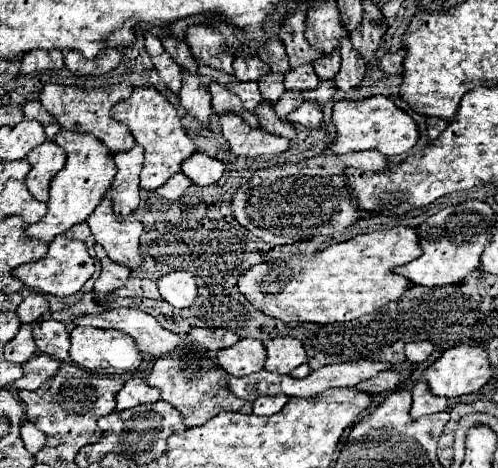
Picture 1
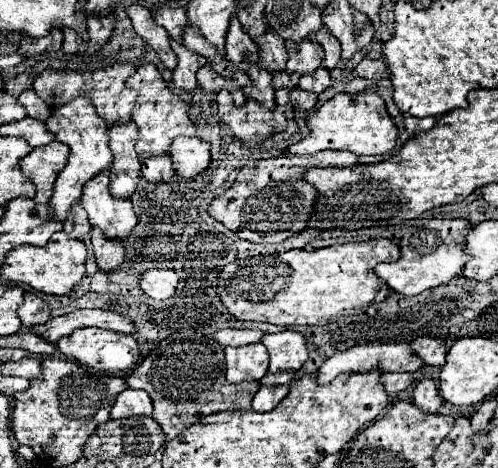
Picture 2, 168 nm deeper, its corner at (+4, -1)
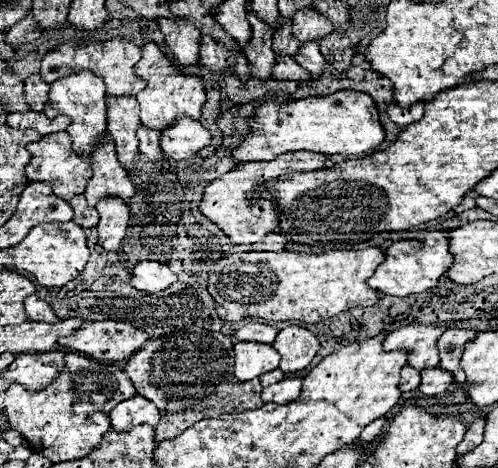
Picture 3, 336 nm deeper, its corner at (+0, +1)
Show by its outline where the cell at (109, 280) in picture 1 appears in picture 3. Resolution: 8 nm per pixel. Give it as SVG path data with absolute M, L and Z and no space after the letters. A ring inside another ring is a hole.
M103 200L103 204L97 204L97 212L101 216L97 224L99 244L109 252L117 252L125 238L125 228L129 222L129 206L119 204L119 200Z

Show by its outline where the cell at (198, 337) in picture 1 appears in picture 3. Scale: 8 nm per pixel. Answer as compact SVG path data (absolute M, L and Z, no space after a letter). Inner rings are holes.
M249 322L233 334L233 340L255 340L263 344L273 344L277 332L279 330L267 322Z

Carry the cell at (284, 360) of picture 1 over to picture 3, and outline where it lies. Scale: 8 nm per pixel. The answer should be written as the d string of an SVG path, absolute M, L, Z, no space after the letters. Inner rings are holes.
M287 326L277 334L273 348L281 354L279 368L285 374L295 374L309 366L319 350L319 340L303 326Z

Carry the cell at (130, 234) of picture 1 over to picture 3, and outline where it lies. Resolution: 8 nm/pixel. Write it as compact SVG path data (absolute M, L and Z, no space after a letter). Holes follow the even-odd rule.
M107 136L107 140L95 150L95 156L91 158L93 176L87 180L87 188L83 192L89 208L95 208L95 204L105 198L119 198L123 202L131 202L131 198L135 196L135 188L127 172L119 164L115 146L109 138L111 136Z

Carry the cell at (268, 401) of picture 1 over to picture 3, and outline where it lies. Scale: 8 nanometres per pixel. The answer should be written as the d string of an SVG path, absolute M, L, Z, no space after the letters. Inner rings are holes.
M287 376L283 382L263 388L261 400L273 404L287 404L297 400L299 394L301 394L301 376Z

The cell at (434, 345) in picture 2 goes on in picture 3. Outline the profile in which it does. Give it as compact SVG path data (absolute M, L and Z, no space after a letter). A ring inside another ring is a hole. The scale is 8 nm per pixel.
M445 330L439 340L439 352L441 352L441 368L449 370L453 374L459 372L459 360L461 360L461 352L465 348L467 340L475 338L475 330Z

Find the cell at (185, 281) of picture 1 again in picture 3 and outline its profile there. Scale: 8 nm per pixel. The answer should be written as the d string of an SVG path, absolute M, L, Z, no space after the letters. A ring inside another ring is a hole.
M143 260L133 268L131 284L141 292L163 292L167 290L177 276L165 262L151 262Z

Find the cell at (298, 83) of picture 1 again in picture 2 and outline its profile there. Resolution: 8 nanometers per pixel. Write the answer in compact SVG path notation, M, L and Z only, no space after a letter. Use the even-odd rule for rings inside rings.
M307 38L307 42L285 42L287 44L287 50L289 50L289 60L287 60L287 66L285 70L289 74L299 74L299 76L305 76L305 74L311 74L315 72L317 66L321 66L323 62L323 48Z

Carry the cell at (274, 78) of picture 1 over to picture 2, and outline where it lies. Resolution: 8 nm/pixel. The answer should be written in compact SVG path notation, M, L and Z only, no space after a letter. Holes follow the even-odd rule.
M269 30L259 38L255 38L255 44L259 48L263 68L275 72L275 70L283 70L285 62L287 62L287 50L285 50L285 42L283 38L279 38L279 34L275 34L273 30Z

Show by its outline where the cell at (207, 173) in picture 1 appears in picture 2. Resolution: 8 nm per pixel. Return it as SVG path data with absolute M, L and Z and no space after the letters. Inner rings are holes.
M179 136L171 144L173 170L181 178L193 178L211 162L209 144L199 136Z

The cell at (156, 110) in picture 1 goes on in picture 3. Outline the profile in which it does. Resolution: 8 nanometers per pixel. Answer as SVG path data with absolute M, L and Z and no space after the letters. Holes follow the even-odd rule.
M149 42L143 46L143 56L135 64L135 74L147 82L147 88L139 92L137 102L141 104L141 124L147 130L157 130L163 132L171 128L179 116L189 116L193 120L199 120L201 116L201 106L205 104L205 88L201 78L197 76L187 76L181 74L179 68L175 68L165 54L159 50L157 44Z

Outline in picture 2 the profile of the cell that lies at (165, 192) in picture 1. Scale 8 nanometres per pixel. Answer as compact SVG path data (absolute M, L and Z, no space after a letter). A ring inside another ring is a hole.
M161 154L155 158L141 158L141 174L149 182L169 182L175 176L169 154Z

